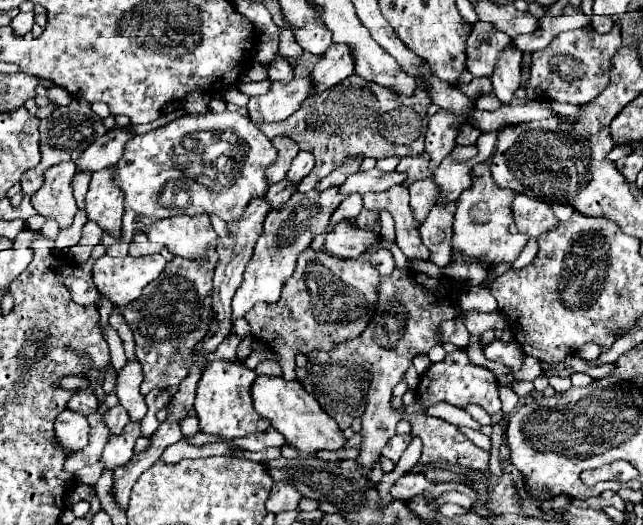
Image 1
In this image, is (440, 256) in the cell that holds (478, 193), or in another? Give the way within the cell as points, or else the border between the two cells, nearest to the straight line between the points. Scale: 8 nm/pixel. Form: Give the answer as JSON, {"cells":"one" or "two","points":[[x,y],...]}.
{"cells":"two","points":[[455,254],[453,252],[453,249],[451,248],[451,240],[453,237],[453,222],[455,212],[457,209],[457,202]]}

